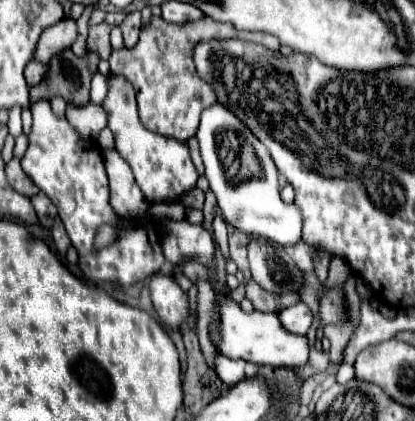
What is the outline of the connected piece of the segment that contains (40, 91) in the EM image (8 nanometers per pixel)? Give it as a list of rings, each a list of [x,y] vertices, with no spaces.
[[[70,49],[58,53],[50,63],[50,71],[46,79],[30,89],[30,105],[40,99],[62,97],[66,103],[76,107],[84,107],[90,103],[90,81],[98,71],[100,55],[86,53],[84,57],[76,57]]]

